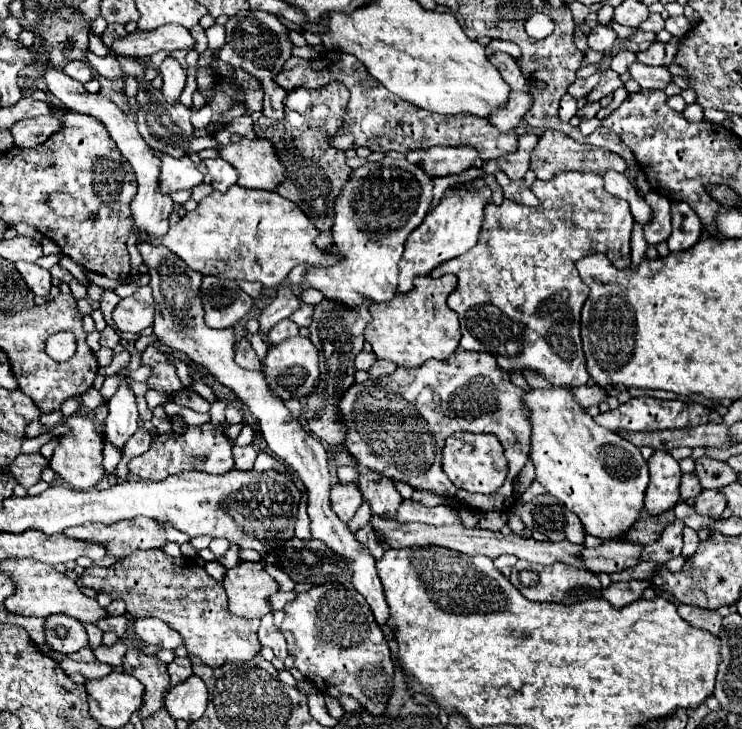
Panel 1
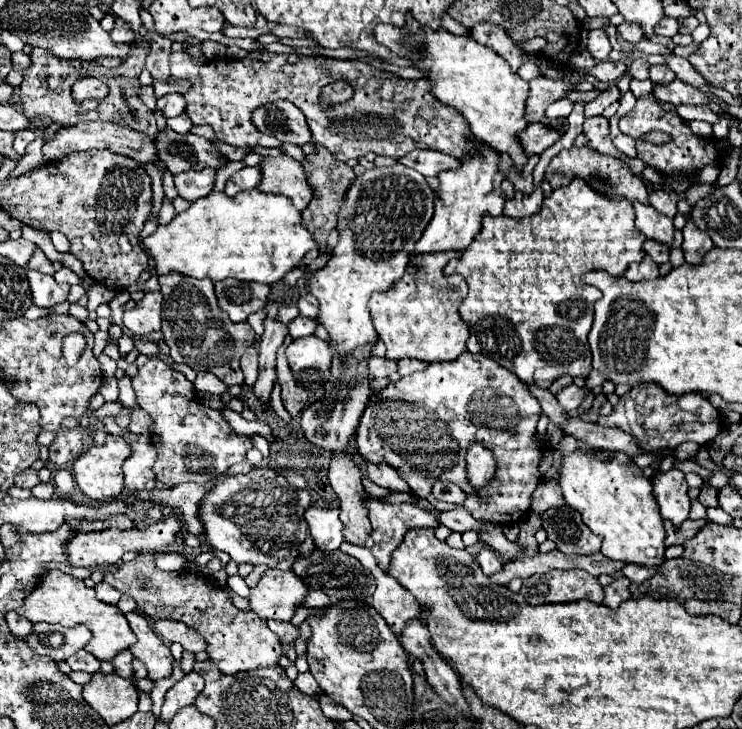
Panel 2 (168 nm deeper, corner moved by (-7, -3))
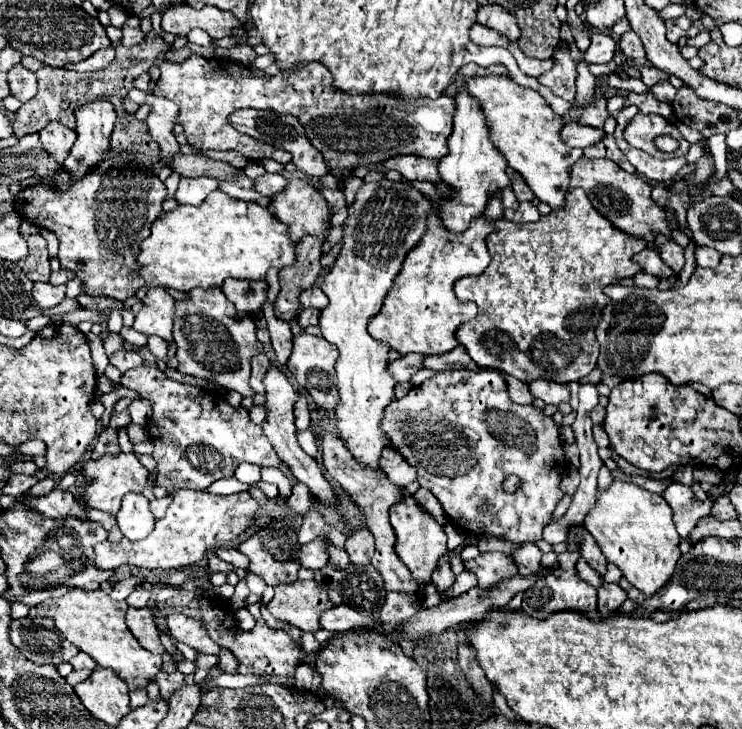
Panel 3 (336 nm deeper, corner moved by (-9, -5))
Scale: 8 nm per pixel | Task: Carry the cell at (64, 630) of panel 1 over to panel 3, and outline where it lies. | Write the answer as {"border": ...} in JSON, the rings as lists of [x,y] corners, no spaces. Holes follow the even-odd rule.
{"border":[[[27,618],[13,620],[9,626],[11,644],[21,650],[21,654],[35,664],[53,664],[69,662],[79,650],[61,638],[53,622],[35,624]]]}

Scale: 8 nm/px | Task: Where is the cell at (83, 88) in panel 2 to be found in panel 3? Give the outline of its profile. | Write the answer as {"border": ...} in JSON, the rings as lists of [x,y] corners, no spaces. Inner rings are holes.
{"border":[[[99,98],[75,112],[77,116],[77,140],[63,162],[63,170],[73,180],[87,176],[99,166],[103,154],[109,150],[109,136],[115,124],[113,104]]]}

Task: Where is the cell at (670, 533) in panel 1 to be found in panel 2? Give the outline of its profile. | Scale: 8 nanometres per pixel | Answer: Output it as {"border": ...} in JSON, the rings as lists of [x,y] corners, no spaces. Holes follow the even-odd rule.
{"border":[[[627,564],[623,568],[623,576],[629,578],[631,582],[643,582],[643,580],[651,578],[657,570],[659,570],[659,566],[635,566],[635,564]]]}

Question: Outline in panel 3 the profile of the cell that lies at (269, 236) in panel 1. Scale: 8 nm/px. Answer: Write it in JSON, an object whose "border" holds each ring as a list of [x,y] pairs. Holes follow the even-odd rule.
{"border":[[[221,190],[211,192],[201,206],[177,206],[171,212],[163,212],[151,228],[149,238],[143,240],[139,260],[141,276],[145,284],[167,286],[181,292],[193,288],[221,286],[225,278],[245,278],[245,280],[265,280],[269,268],[285,268],[295,262],[295,244],[289,238],[289,228],[275,214],[255,202],[243,202],[227,196]]]}

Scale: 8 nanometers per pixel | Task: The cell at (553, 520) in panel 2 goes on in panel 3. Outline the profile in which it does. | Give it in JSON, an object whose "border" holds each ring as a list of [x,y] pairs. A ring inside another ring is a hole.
{"border":[[[583,526],[571,528],[567,540],[569,540],[569,550],[579,550],[581,556],[587,560],[587,564],[589,564],[593,570],[597,570],[601,576],[605,576],[607,560],[605,560],[605,556],[601,554],[599,546],[595,544],[593,536],[591,536],[589,532],[585,532]]]}

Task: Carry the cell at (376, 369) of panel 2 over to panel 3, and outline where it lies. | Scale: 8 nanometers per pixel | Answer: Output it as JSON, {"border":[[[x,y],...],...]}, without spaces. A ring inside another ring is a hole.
{"border":[[[401,356],[399,360],[393,360],[389,364],[389,372],[393,374],[395,380],[399,382],[409,382],[415,372],[423,368],[425,356]]]}

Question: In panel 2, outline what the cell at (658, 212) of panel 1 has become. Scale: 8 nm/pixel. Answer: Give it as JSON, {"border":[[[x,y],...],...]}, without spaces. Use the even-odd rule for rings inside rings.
{"border":[[[645,240],[645,244],[643,244],[643,250],[657,262],[657,264],[661,264],[661,262],[669,262],[669,246],[663,246],[663,242],[651,242],[651,240]]]}

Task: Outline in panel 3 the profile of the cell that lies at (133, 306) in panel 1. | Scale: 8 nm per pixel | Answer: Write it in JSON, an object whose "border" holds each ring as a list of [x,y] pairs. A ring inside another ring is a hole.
{"border":[[[149,288],[147,296],[141,300],[143,308],[135,316],[133,328],[143,332],[145,336],[161,336],[163,340],[171,340],[173,318],[175,318],[175,300],[167,292],[167,288]]]}

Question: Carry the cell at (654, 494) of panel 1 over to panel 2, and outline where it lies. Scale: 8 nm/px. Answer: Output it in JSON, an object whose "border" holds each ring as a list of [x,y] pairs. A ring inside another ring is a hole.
{"border":[[[671,468],[667,472],[655,472],[653,478],[653,496],[659,504],[661,516],[671,520],[675,526],[689,518],[691,500],[687,496],[685,474],[679,468]]]}

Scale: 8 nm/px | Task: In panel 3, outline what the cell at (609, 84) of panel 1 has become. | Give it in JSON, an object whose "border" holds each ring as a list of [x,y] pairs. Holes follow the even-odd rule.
{"border":[[[601,98],[601,100],[597,100],[595,104],[591,104],[591,106],[587,106],[587,108],[583,108],[581,110],[581,116],[579,116],[579,124],[581,126],[591,126],[591,128],[603,128],[603,124],[605,124],[605,120],[607,120],[607,100],[605,98]]]}

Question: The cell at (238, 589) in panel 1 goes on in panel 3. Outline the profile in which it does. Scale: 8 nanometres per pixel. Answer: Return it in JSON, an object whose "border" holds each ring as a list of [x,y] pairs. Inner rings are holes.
{"border":[[[315,580],[279,584],[275,586],[275,596],[267,604],[267,610],[283,622],[289,622],[303,632],[321,630],[321,612],[333,608],[325,588],[317,586]]]}

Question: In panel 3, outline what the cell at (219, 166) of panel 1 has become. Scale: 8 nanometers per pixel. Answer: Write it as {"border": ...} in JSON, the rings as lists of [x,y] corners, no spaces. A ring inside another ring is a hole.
{"border":[[[265,174],[255,180],[255,190],[261,192],[263,196],[273,198],[277,192],[283,192],[287,180],[281,174]]]}

